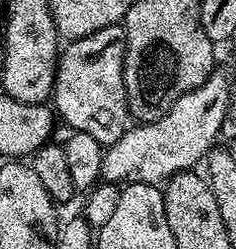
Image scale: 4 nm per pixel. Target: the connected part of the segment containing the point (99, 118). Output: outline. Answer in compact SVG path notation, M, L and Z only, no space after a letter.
M123 24L102 27L102 31L94 31L76 41L68 41L63 46L56 62L56 78L52 88L50 104L59 120L69 126L69 130L91 135L105 147L118 143L122 135L130 127L130 114L126 103L126 87L124 86L124 56L126 55L126 31Z

